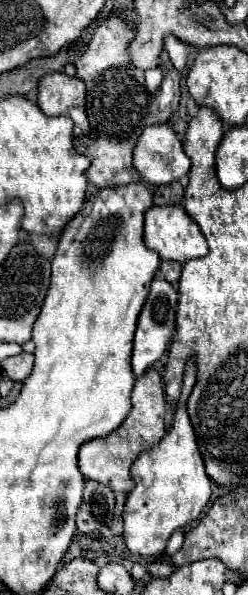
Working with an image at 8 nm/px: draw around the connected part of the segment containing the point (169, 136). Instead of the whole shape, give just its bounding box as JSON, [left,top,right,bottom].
[133,124,191,184]

